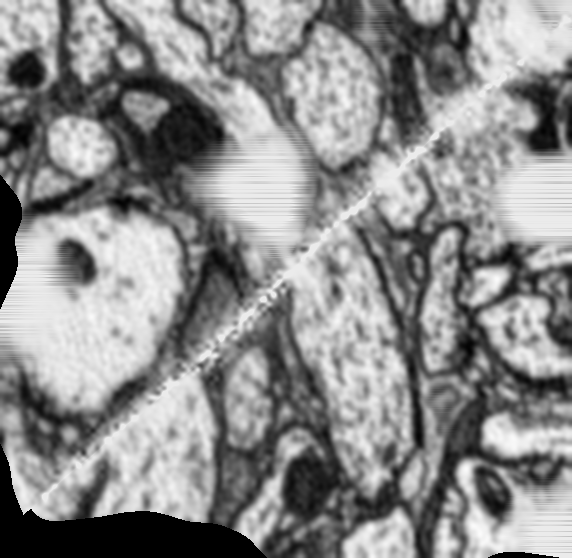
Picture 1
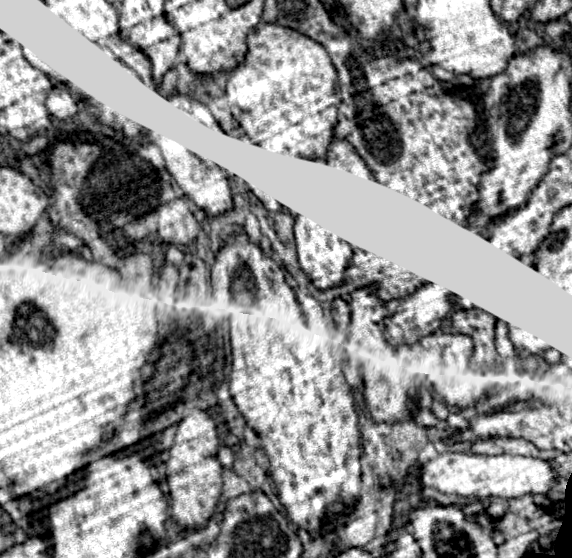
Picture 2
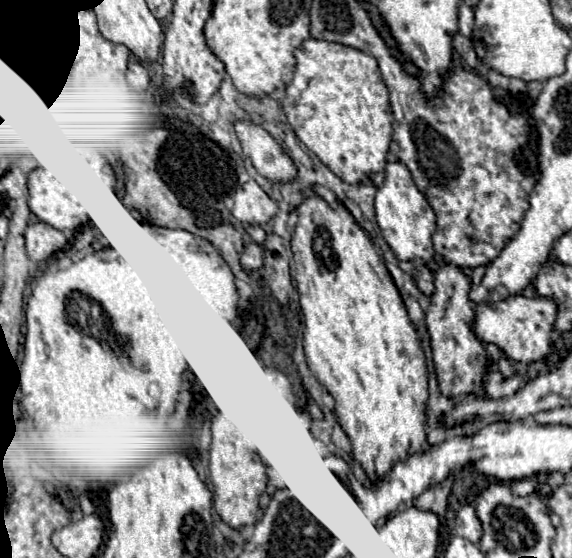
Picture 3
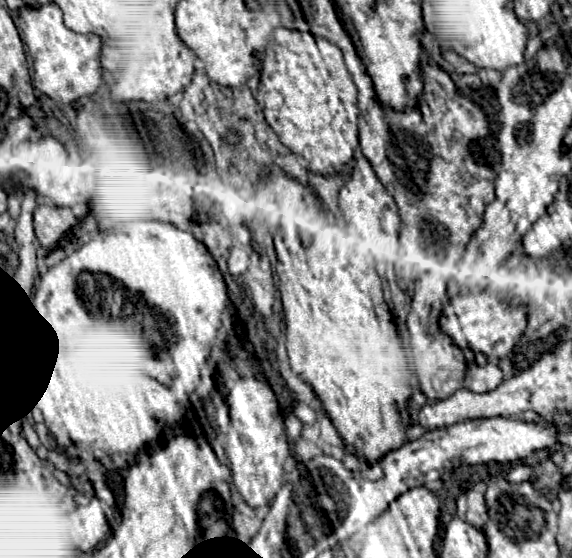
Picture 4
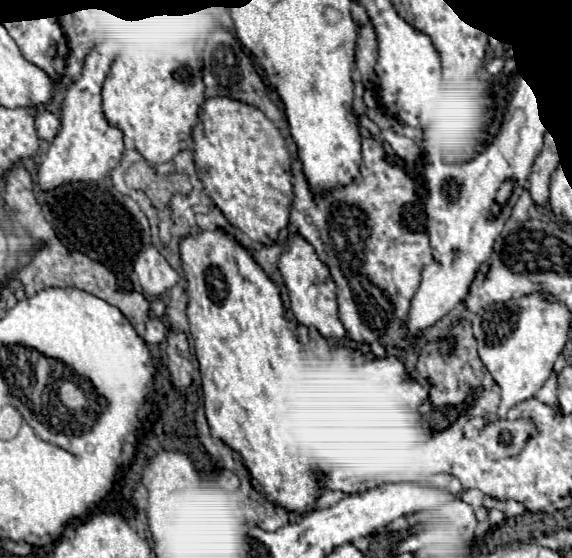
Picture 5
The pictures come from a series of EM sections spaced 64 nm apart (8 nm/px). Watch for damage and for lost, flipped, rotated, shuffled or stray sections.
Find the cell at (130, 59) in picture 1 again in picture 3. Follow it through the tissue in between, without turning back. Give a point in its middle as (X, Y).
(137, 76)

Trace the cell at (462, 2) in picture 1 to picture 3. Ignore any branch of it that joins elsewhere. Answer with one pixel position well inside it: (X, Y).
(466, 15)

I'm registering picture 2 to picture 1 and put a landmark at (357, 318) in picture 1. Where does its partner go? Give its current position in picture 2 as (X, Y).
(302, 369)

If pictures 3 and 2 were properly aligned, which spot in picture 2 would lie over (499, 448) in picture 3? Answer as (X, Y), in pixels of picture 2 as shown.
(436, 477)

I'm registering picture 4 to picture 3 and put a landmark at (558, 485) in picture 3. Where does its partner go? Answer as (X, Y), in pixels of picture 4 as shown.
(560, 468)

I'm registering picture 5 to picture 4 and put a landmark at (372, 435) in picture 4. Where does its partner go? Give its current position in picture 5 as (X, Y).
(293, 499)

